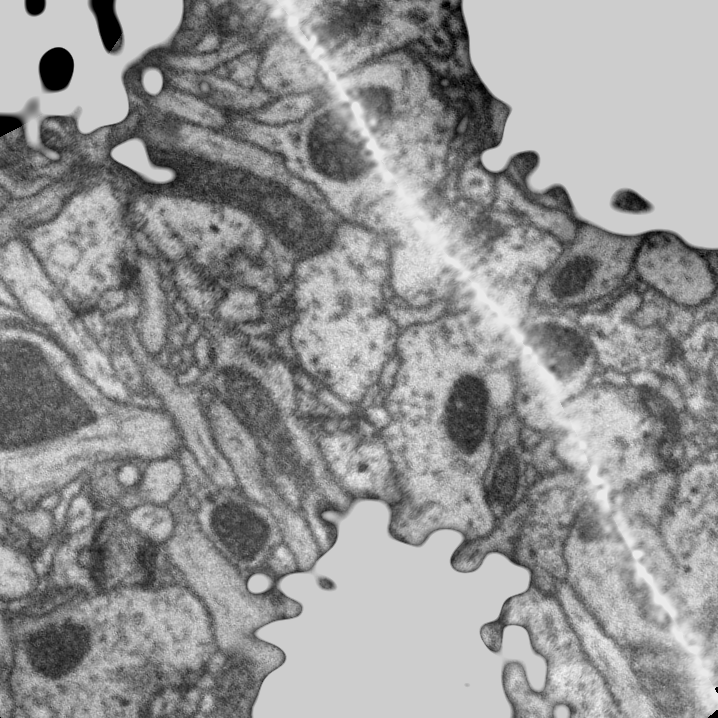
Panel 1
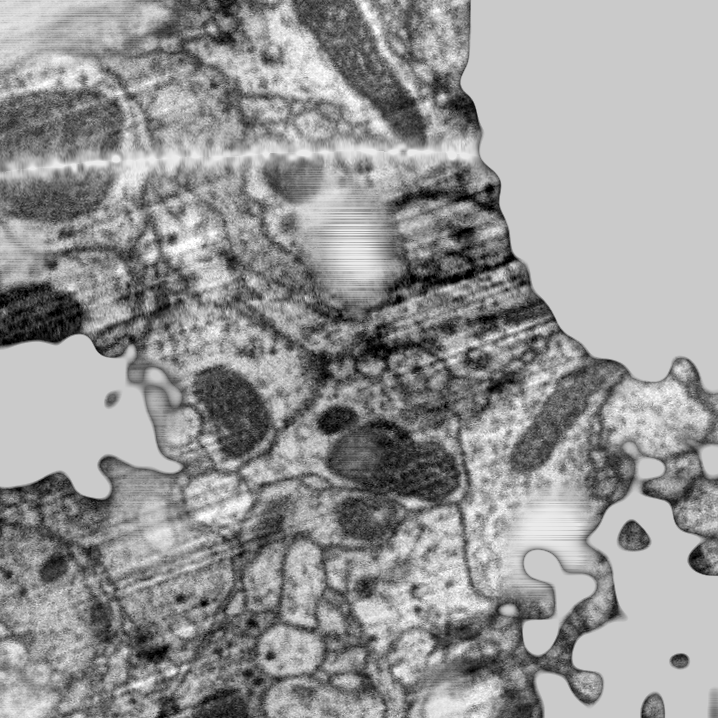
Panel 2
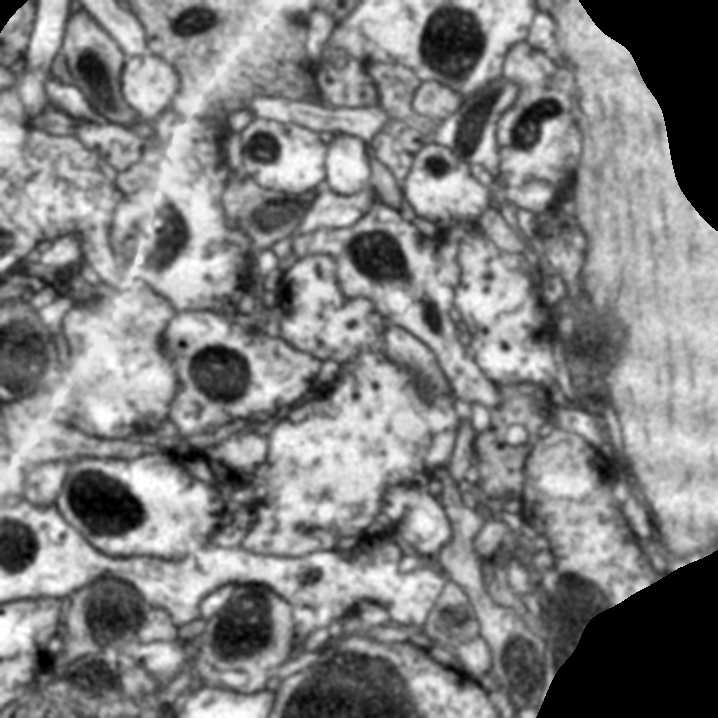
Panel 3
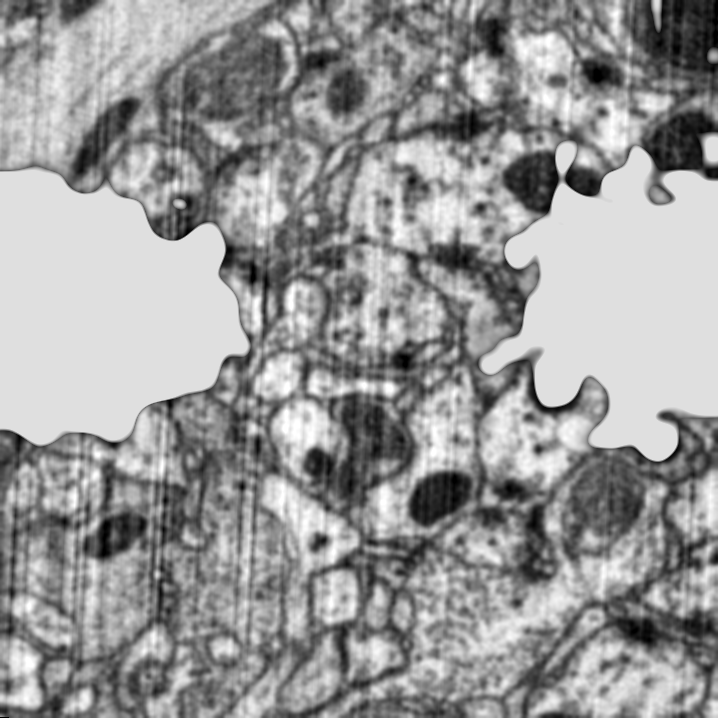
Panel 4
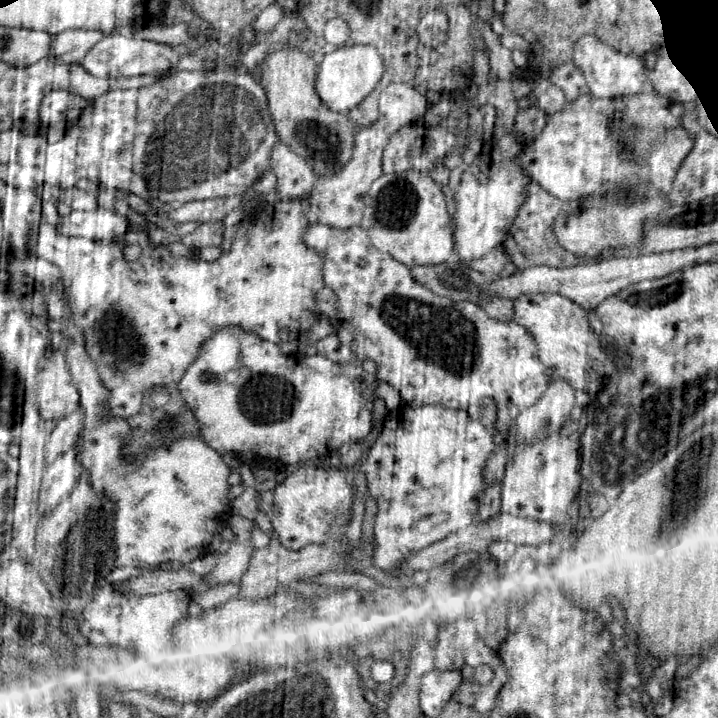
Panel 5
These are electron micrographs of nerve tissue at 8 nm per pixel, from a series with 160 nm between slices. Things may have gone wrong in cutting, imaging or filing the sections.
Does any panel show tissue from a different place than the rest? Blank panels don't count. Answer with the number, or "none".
none

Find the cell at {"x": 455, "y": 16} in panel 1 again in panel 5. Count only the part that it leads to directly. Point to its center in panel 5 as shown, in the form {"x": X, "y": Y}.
{"x": 99, "y": 223}

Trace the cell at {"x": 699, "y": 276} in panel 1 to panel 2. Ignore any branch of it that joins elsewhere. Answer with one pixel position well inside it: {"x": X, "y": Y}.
{"x": 283, "y": 651}

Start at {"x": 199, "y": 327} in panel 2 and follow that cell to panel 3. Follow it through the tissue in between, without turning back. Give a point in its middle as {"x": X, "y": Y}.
{"x": 316, "y": 318}

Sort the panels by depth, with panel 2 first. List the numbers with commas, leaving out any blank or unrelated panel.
2, 4, 3, 5, 1

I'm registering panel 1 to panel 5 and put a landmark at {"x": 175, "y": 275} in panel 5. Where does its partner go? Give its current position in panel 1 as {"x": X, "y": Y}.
{"x": 420, "y": 157}

